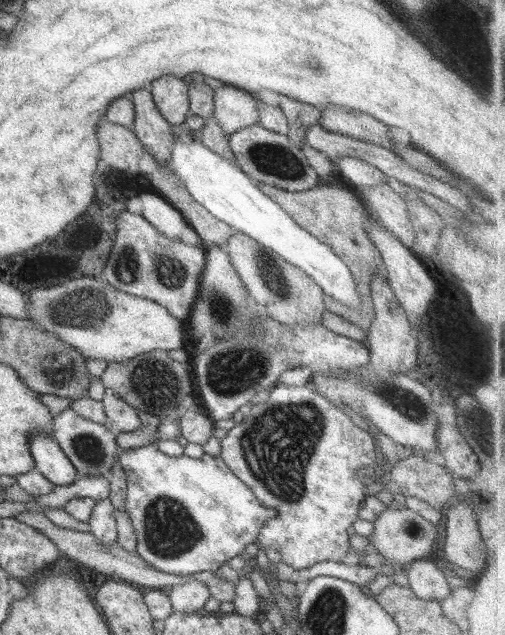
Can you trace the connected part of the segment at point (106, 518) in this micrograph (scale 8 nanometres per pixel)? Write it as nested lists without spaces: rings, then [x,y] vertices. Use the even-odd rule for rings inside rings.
[[[104,499],[94,507],[91,519],[87,522],[90,533],[100,544],[112,545],[117,542],[118,533],[114,511],[109,499]]]

